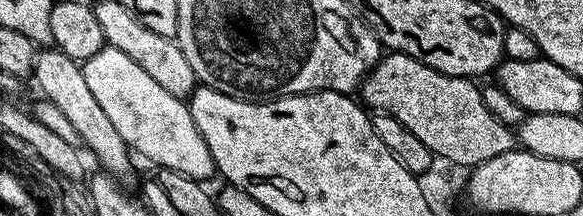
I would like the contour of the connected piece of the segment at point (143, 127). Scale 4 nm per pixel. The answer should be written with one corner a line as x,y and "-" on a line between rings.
107,45
100,53
82,63
82,72
89,91
104,108
112,125
116,125
116,133
124,137
131,152
138,154
139,151
147,159
147,164
172,169
189,179
206,181
210,174
215,174
214,158
204,137
200,137
200,129
196,129
196,121
192,121
189,106
183,100
172,97
172,93
166,92
161,85
156,85
156,81
152,81
152,77
148,77
148,73
144,73
144,69
140,69
132,57
128,57
128,53
120,53
120,49

